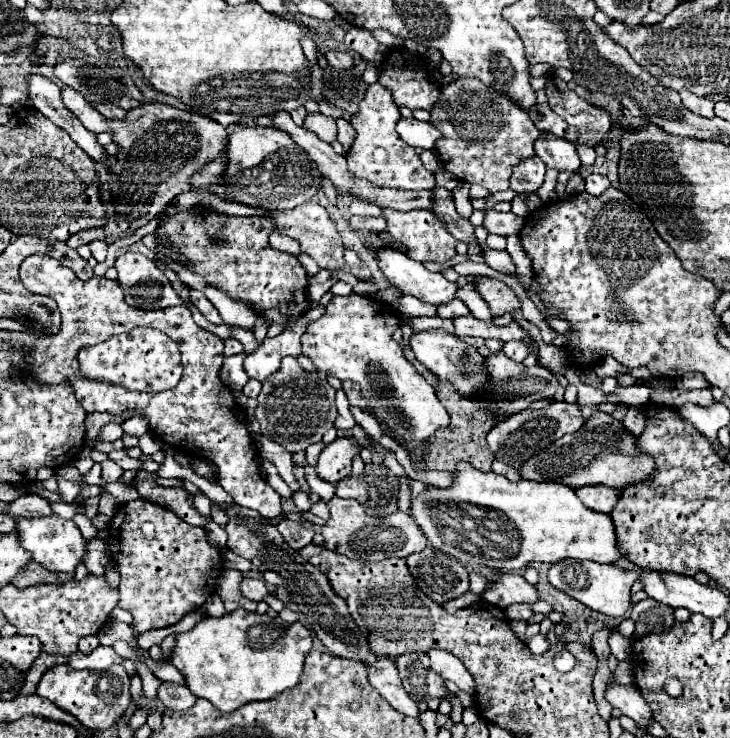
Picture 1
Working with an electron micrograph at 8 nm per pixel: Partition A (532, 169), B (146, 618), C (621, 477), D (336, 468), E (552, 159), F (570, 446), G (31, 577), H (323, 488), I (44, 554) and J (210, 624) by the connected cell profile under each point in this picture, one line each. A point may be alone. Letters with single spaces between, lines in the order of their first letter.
A
B
C F
D
E
G
H
I
J

